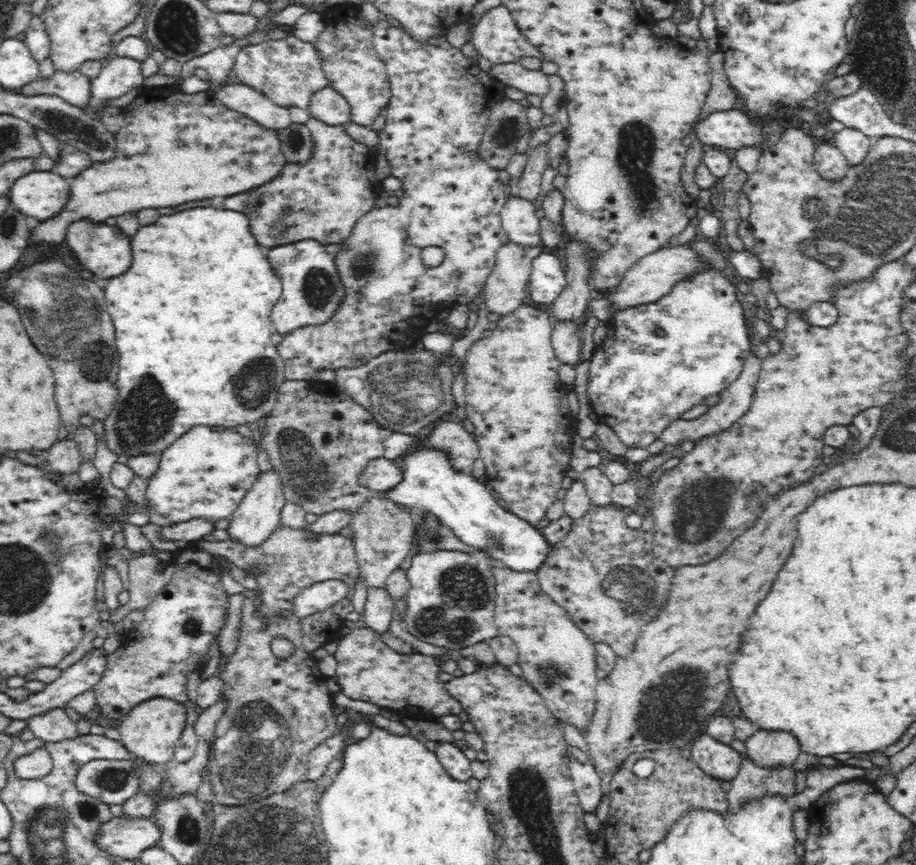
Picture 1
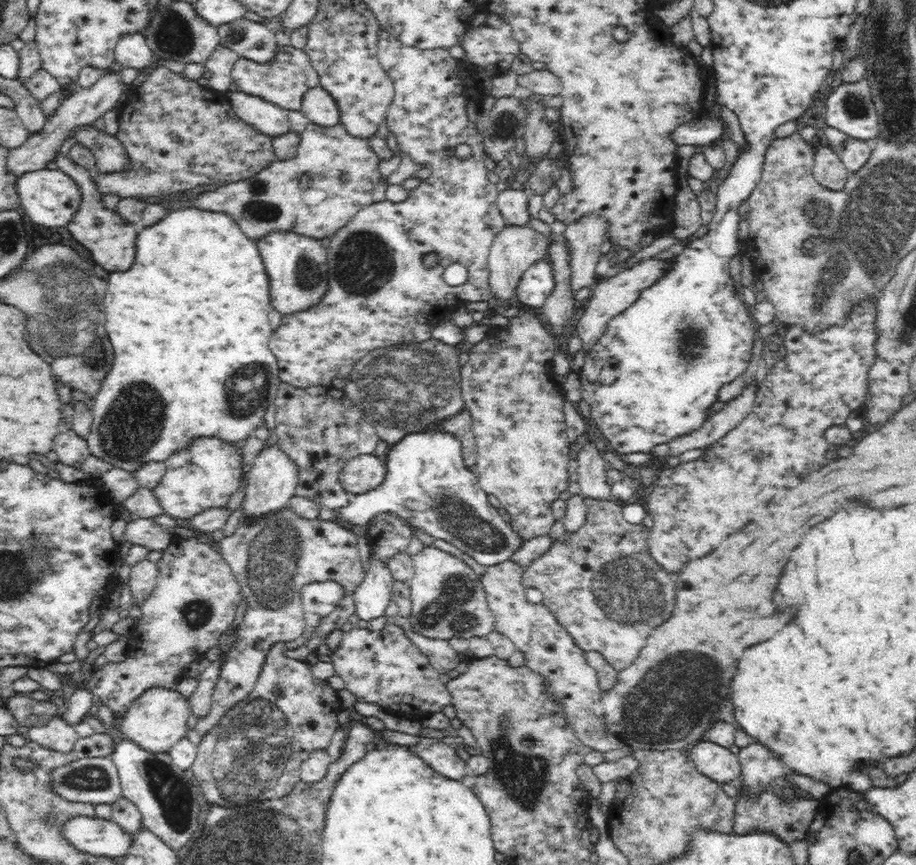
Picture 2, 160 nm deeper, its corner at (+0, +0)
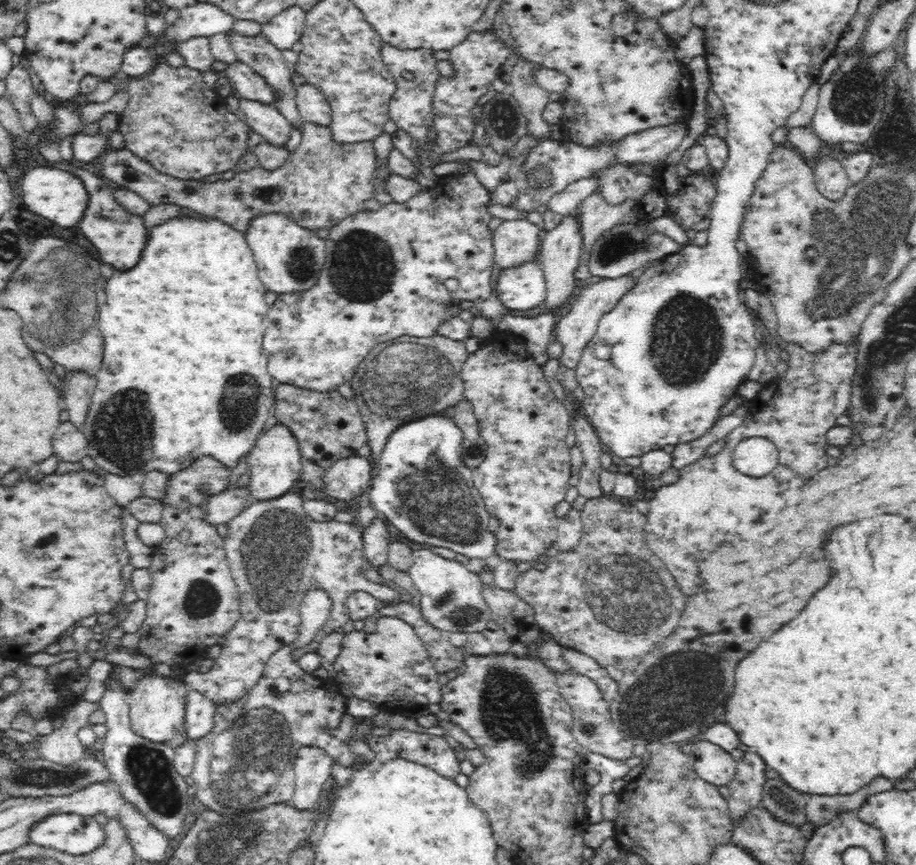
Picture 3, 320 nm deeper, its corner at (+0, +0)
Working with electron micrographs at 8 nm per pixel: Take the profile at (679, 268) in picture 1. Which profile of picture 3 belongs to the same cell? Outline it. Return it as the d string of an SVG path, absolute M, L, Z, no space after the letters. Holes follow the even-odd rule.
M627 275L616 279L603 279L579 289L576 293L578 296L576 302L572 304L568 314L558 317L553 332L554 339L562 344L562 355L559 358L562 369L577 368L582 351L590 346L591 338L595 335L601 316L610 312L618 304L618 300L622 300L622 296L630 292L634 283L637 283L637 279Z

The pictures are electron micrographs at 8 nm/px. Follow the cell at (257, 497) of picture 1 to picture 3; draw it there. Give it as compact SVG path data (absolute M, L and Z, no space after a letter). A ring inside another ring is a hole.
M280 423L259 435L254 448L248 454L248 462L251 469L248 489L253 501L270 500L291 492L291 488L301 478L303 466L297 438L290 428Z

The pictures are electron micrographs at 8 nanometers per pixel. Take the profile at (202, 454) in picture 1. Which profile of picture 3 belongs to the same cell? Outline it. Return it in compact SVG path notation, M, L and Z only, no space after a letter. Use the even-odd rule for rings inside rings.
M202 456L190 464L190 468L168 475L163 504L188 510L190 506L202 506L207 498L228 487L230 470L213 456Z

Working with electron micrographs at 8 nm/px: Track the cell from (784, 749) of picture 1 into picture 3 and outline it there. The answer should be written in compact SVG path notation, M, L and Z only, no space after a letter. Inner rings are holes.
M745 749L745 754L736 763L736 776L727 786L730 797L726 798L734 825L746 812L760 805L762 789L768 780L767 764L753 750Z

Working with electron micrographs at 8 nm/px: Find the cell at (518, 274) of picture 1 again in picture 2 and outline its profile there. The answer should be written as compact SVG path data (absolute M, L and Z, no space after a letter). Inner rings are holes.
M506 225L506 228L494 238L487 261L488 282L493 293L492 298L498 299L504 304L516 296L516 287L524 272L537 261L546 259L550 241L551 238L546 238L540 232L528 228L526 225Z

